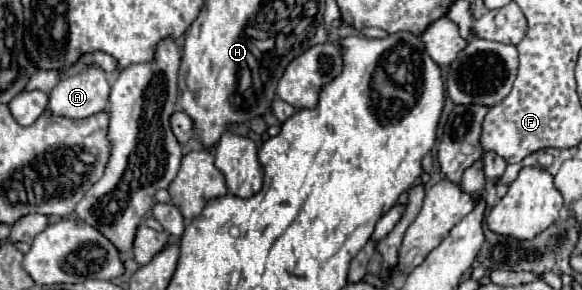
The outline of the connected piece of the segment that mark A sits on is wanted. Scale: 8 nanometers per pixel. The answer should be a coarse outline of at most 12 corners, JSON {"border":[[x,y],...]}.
{"border":[[91,64],[53,88],[49,110],[83,120],[109,104],[105,72]]}

